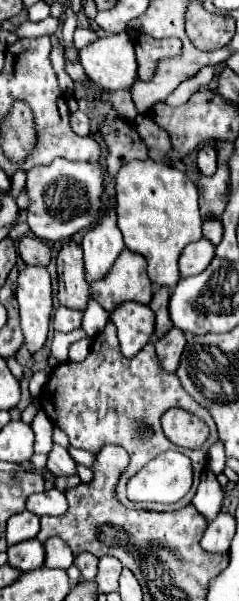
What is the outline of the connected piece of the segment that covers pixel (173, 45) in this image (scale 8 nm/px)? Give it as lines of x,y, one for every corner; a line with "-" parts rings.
148,35
136,37
136,57
138,57
138,75
142,81
154,75
156,63
162,57
174,57
180,53
180,39
152,39

